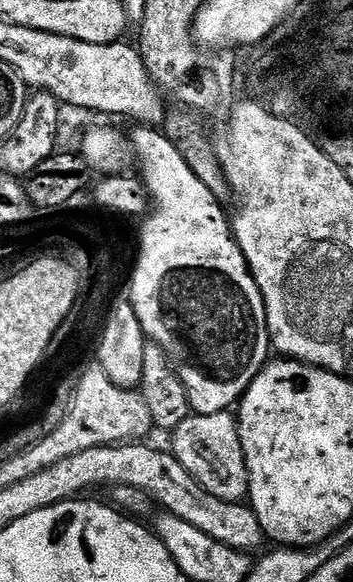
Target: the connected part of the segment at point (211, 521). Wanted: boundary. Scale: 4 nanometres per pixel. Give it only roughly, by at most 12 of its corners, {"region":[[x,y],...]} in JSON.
{"region":[[109,446],[110,481],[229,549],[264,542],[249,504],[216,499],[173,452]]}

